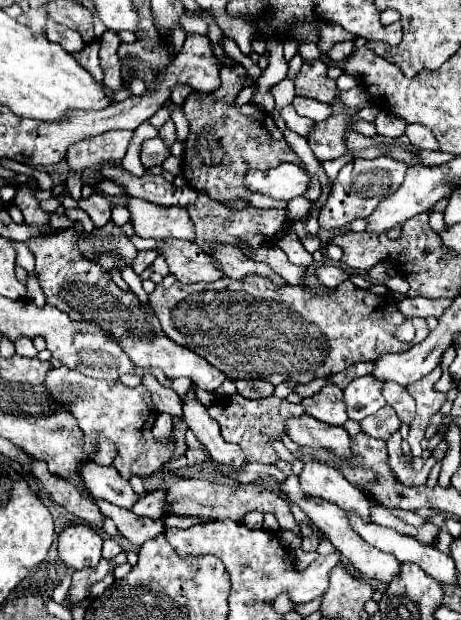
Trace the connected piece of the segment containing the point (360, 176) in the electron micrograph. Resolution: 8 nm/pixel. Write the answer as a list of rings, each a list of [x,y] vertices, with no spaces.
[[[385,156],[375,158],[375,160],[353,160],[345,164],[337,180],[333,182],[327,204],[323,206],[319,214],[319,226],[331,230],[331,228],[341,228],[345,224],[351,224],[357,218],[371,216],[381,200],[397,192],[397,188],[401,186],[405,178],[405,170],[407,170],[405,164],[397,164],[395,160],[385,158]]]

